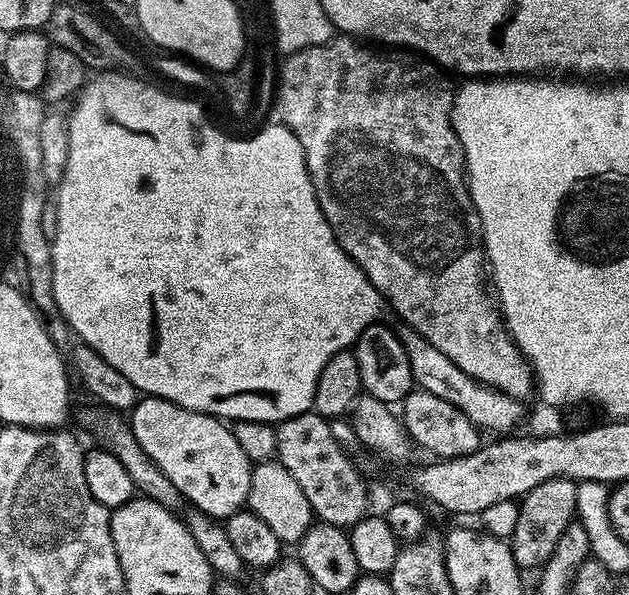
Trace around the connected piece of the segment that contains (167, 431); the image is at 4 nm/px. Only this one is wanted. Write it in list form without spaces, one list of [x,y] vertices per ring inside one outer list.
[[[144,397],[130,412],[130,426],[138,445],[195,510],[223,521],[247,504],[254,464],[242,453],[238,437],[225,420],[182,409],[165,399]]]

